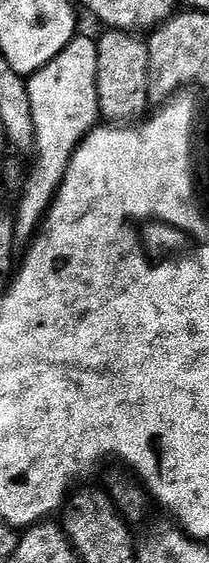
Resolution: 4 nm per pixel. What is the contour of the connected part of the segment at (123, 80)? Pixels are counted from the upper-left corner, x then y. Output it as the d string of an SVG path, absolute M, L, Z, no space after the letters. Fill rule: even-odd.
M106 29L103 30L102 36L97 36L96 42L98 45L98 109L101 118L106 121L134 121L138 114L141 113L145 107L148 107L150 103L150 90L148 89L148 69L150 68L150 48L148 46L147 40L137 39L137 34L131 33L126 29Z

